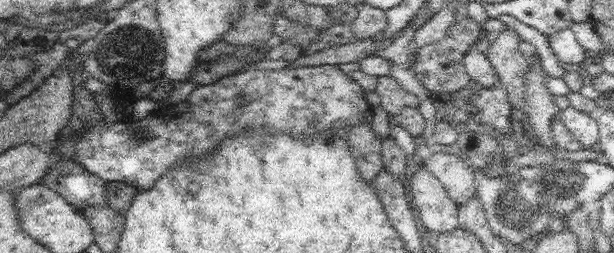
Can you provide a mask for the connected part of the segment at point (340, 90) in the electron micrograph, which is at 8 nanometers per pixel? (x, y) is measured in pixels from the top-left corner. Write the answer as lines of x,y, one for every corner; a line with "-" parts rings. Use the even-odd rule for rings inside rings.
322,65
317,67
291,67
287,66
286,68
276,69
276,70
247,70
244,72
236,72
232,75
227,75
221,77
218,81
208,85
198,85
198,87
191,92
191,94
181,102
175,104
162,105
160,110
152,112
152,114
142,118
140,120
135,120
134,118
126,118
122,122
115,121
112,125
108,127
105,125
105,120
101,121
97,126
92,128
88,134
82,134
78,140
68,140
63,143
62,149
60,150
63,155
70,157
72,161
84,166
88,171
100,176
106,181
120,181
129,184
130,186
136,187
137,189
148,190
154,186
154,182
158,180
173,167
179,167
183,159
199,159
199,157
207,157
217,151
219,147
223,144
223,141
231,135
237,135
237,133
243,133
247,129
253,129
258,134
269,134
276,135
279,132
289,133
294,139
299,138
312,138
314,135
319,135
321,131
326,131
331,129
335,131
342,139
345,139
348,142
349,150
351,156
354,157
357,163
357,168
360,174
360,177
364,181
374,182
378,177
378,174
383,170
384,165
381,158
381,149
382,144
381,140
378,139
370,124
372,123
372,117
374,115
373,106
368,104
366,100
367,88
360,85
353,77
346,76
344,72
340,70
338,65

